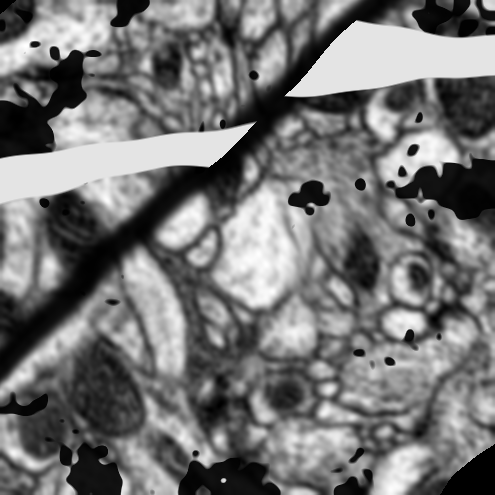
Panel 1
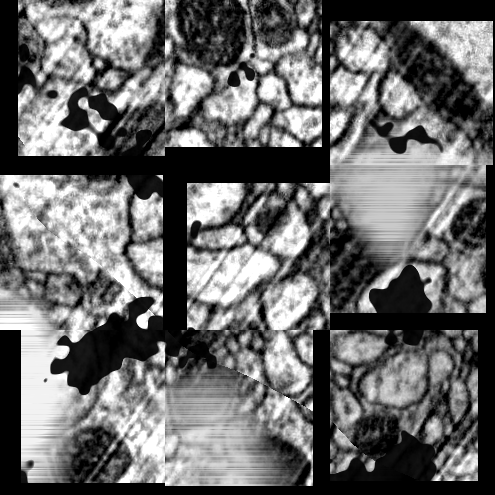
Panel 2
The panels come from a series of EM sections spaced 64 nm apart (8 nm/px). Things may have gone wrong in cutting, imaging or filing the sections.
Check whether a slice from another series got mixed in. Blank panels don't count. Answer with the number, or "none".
none

